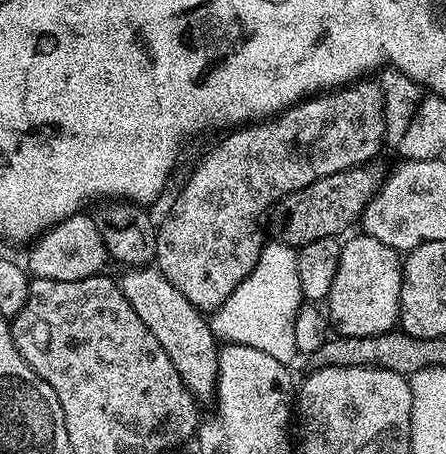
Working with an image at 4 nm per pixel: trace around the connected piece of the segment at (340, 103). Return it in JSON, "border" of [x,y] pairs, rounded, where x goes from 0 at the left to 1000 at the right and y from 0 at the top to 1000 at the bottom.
{"border":[[[814,172],[791,181],[791,185],[769,187],[756,196],[733,198],[720,207],[706,207],[688,218],[673,222],[668,229],[655,231],[652,238],[637,240],[623,253],[603,258],[594,264],[563,269],[549,278],[536,280],[531,286],[518,289],[437,370],[435,381],[417,396],[417,407],[399,423],[399,434],[390,441],[390,452],[381,458],[381,469],[365,480],[363,493],[352,496],[350,542],[345,544],[343,579],[357,599],[368,604],[368,612],[377,612],[377,621],[386,621],[386,630],[395,630],[395,639],[404,639],[404,648],[413,648],[413,656],[422,656],[422,665],[430,665],[448,683],[478,683],[489,678],[520,648],[520,639],[529,639],[529,630],[538,630],[538,621],[547,621],[547,612],[556,612],[556,604],[565,599],[574,586],[574,577],[587,557],[587,540],[592,522],[590,478],[603,469],[623,441],[637,436],[639,430],[655,421],[673,419],[675,412],[691,410],[711,394],[729,392],[740,383],[771,377],[776,372],[796,370],[798,363],[827,359],[861,317],[861,269],[859,269],[859,200],[854,187],[839,178],[830,181],[825,172]]]}

